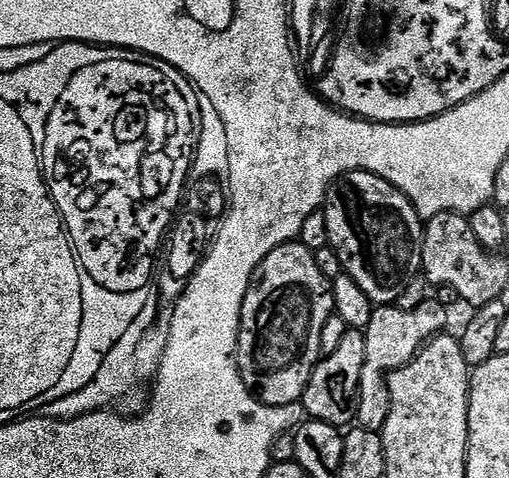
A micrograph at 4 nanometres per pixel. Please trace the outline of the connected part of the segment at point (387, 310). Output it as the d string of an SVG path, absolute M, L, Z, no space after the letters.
M430 300L423 306L414 306L411 310L401 310L398 304L382 304L375 309L372 320L366 329L366 363L360 376L358 389L357 425L364 430L381 431L388 420L390 411L390 388L388 375L401 366L407 366L423 345L443 329L446 322L447 307L439 306Z

